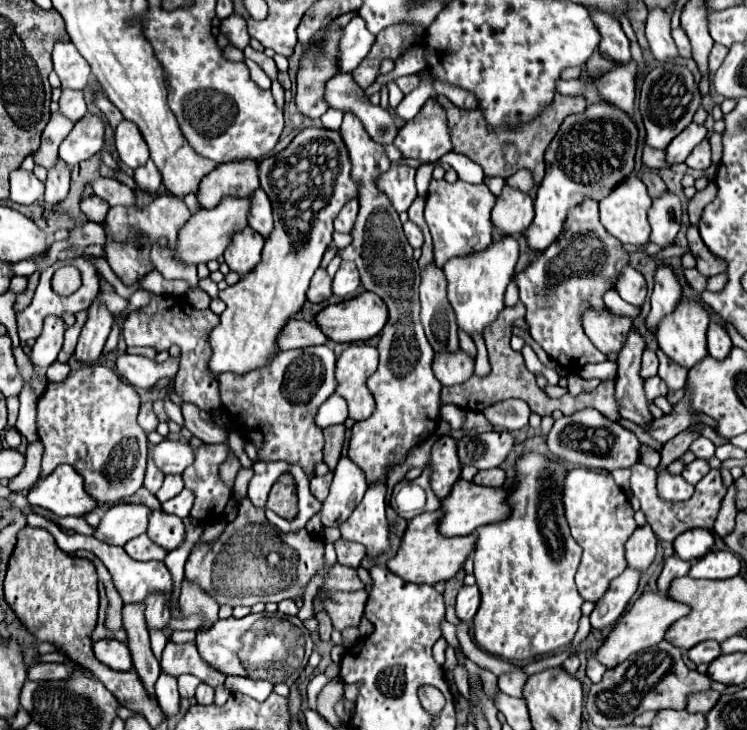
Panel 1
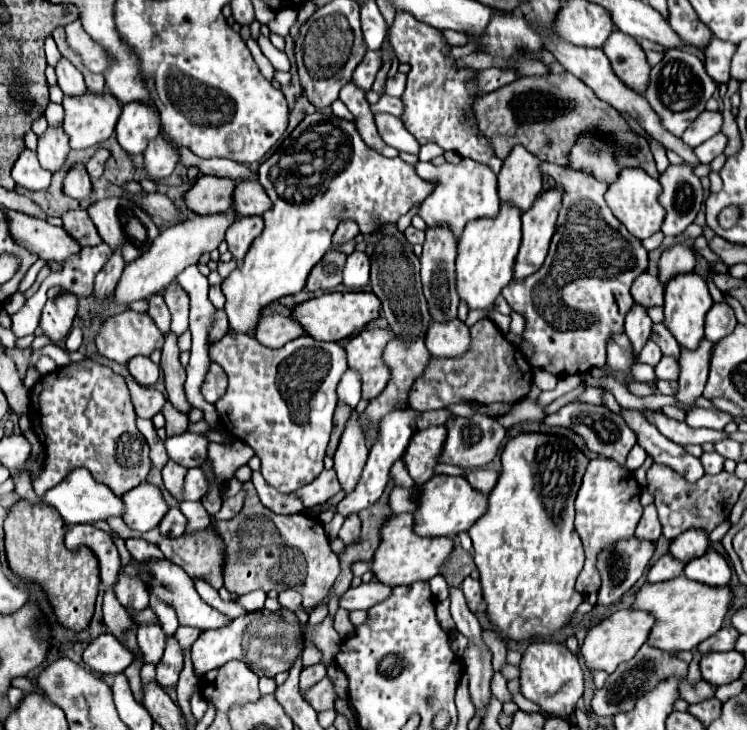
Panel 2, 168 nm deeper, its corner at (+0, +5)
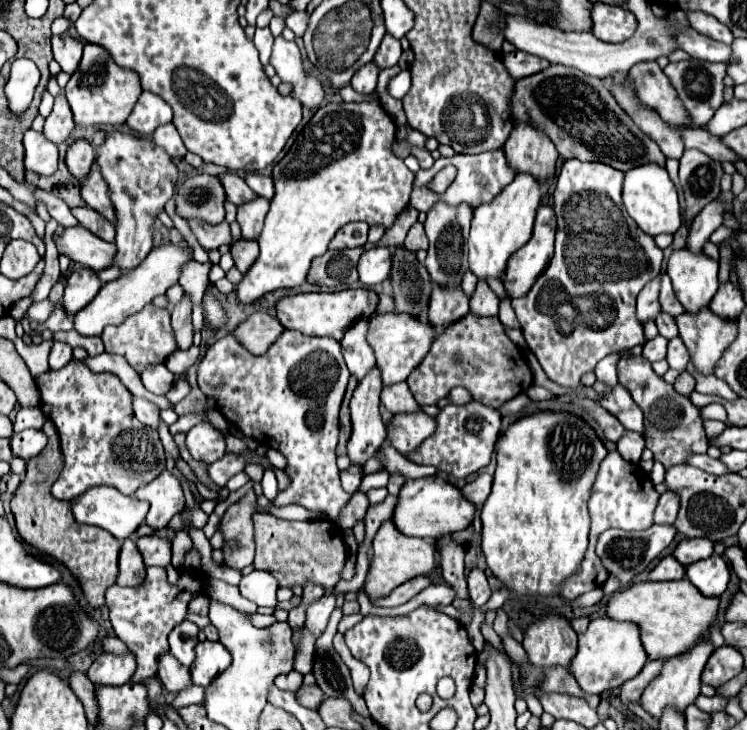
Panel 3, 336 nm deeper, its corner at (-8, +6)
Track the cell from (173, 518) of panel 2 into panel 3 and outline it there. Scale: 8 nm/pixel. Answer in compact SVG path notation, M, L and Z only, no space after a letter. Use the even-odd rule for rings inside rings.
M196 507L196 509L192 509L192 511L186 515L186 519L188 519L188 527L198 527L198 529L202 529L202 527L206 525L206 521L208 521L208 515L206 515L200 507Z

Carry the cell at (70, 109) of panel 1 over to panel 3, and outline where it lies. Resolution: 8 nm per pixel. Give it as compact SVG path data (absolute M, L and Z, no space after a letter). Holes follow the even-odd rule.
M70 33L62 35L52 35L52 49L54 49L54 59L60 63L60 67L66 73L74 73L80 59L82 59L82 47L84 43Z

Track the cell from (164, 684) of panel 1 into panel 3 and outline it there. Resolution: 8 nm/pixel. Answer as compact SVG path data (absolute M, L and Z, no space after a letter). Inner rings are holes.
M184 619L182 623L178 623L172 633L168 635L168 643L170 643L170 653L186 667L192 665L194 661L194 647L198 643L198 625Z

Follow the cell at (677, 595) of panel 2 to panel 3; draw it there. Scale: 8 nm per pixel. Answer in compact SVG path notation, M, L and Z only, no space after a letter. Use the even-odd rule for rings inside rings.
M686 579L666 583L634 583L628 589L616 591L606 603L606 615L616 621L636 623L648 659L668 659L692 649L706 629L712 627L718 611L716 597L704 597Z

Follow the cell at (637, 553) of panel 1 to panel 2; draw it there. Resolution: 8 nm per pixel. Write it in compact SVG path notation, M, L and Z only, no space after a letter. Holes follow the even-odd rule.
M654 504L646 506L644 508L644 514L638 522L638 528L636 528L636 538L638 540L648 540L648 542L656 542L662 534L662 528L660 528L660 522L658 522L658 514L656 514L656 508Z

